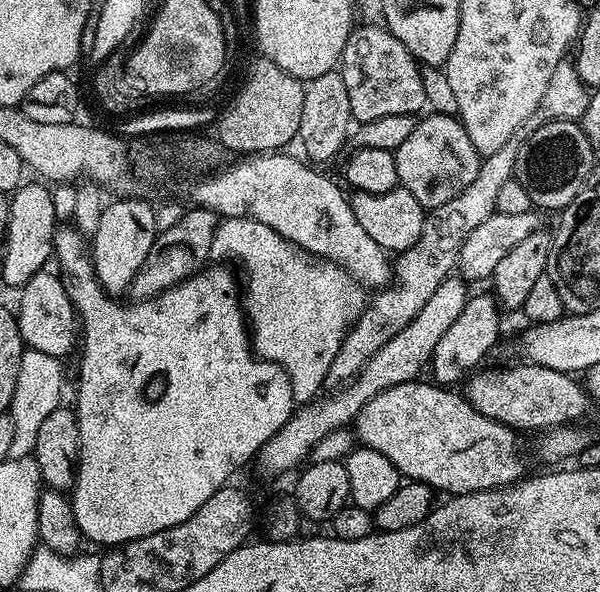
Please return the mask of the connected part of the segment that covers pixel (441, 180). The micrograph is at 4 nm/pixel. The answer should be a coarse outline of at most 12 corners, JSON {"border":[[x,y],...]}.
{"border":[[456,116],[418,120],[393,158],[426,211],[455,199],[482,158]]}

